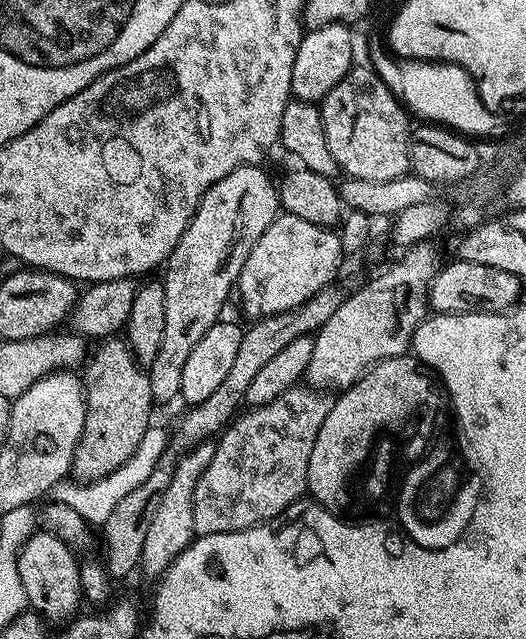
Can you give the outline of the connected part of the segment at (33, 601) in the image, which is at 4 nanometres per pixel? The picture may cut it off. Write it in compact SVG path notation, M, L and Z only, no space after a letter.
M34 532L17 554L19 580L25 586L25 601L50 623L68 623L78 613L77 605L82 605L79 558L73 554L76 554L74 547L54 534L44 532Z

